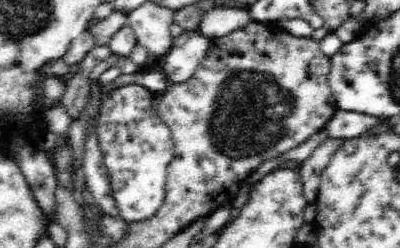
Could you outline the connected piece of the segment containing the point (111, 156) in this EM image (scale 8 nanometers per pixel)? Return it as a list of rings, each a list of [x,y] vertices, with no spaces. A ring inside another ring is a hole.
[[[129,84],[111,92],[101,108],[97,135],[102,162],[109,171],[120,219],[130,224],[150,220],[163,206],[167,166],[175,157],[173,133],[157,117],[155,99],[149,89]]]

